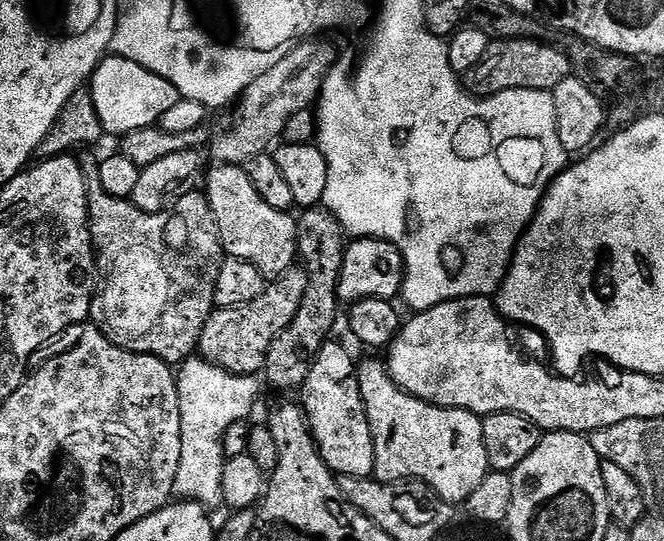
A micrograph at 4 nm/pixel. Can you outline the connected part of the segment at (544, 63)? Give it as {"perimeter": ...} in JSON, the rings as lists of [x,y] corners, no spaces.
{"perimeter":[[[512,39],[502,40],[493,43],[490,48],[490,54],[484,57],[484,60],[478,66],[474,66],[471,72],[467,73],[466,84],[472,95],[481,98],[497,96],[510,89],[532,89],[539,92],[547,92],[555,89],[560,82],[564,82],[568,76],[573,75],[572,60],[563,52],[561,47],[556,48],[538,42],[539,39]]]}

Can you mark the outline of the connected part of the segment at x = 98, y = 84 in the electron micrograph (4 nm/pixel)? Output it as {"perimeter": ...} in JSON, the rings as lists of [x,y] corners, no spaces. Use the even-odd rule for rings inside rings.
{"perimeter":[[[115,54],[105,55],[96,71],[92,73],[90,91],[94,98],[94,110],[98,110],[98,118],[102,122],[105,133],[110,137],[123,138],[130,130],[142,130],[159,125],[162,114],[170,110],[181,94],[166,78],[143,68],[130,58],[122,58]]]}

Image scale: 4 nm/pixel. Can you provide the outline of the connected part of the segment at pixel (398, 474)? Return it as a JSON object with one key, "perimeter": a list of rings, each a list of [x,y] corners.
{"perimeter":[[[383,359],[359,361],[356,377],[362,390],[362,402],[374,434],[375,479],[395,484],[397,480],[420,480],[453,506],[463,505],[478,490],[482,478],[489,474],[486,442],[482,442],[483,419],[461,408],[443,408],[411,396],[392,380],[388,365]]]}

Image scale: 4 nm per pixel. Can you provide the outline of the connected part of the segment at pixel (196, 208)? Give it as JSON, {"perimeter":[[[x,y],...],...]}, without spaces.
{"perimeter":[[[83,157],[82,163],[88,186],[88,225],[96,250],[95,323],[119,348],[157,356],[170,366],[179,366],[197,351],[202,330],[216,308],[214,290],[218,270],[226,258],[208,197],[197,190],[176,201],[168,211],[151,216],[138,210],[131,199],[106,194],[97,157]]]}

